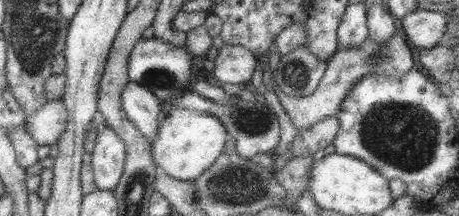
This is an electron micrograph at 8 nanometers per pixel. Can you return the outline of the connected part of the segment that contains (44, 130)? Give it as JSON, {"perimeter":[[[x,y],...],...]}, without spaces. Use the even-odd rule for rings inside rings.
{"perimeter":[[[48,100],[37,111],[27,117],[26,129],[38,145],[53,146],[65,127],[67,114],[60,100]]]}

